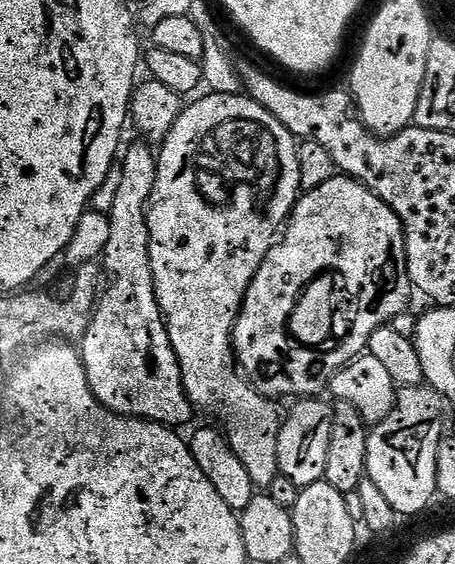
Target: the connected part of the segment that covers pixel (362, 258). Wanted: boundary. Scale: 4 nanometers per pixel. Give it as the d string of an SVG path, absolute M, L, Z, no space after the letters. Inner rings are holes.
M338 173L330 181L318 185L318 189L314 189L313 191L304 191L303 194L301 194L300 198L297 199L296 204L294 205L291 215L288 216L288 222L283 228L278 241L272 244L270 253L266 253L266 257L262 261L258 273L254 273L254 277L248 286L248 292L244 298L244 303L240 307L240 315L236 318L236 324L232 330L232 350L236 356L239 370L243 372L248 382L253 384L261 395L267 395L268 398L273 401L280 401L280 398L282 398L283 395L296 395L292 397L323 396L326 388L329 386L332 376L335 375L341 367L345 367L348 363L351 363L353 359L356 359L358 356L367 352L368 342L370 341L372 334L374 334L374 332L376 332L380 327L389 326L395 315L400 315L404 311L409 310L410 304L408 304L408 302L411 301L412 295L414 296L414 288L412 286L412 278L408 276L408 254L406 253L406 245L404 244L404 227L400 223L400 218L396 216L394 209L390 209L390 205L386 205L386 201L379 199L378 196L376 196L366 185L362 185L356 179L351 179L349 175ZM332 263L338 265L338 267L352 267L352 285L350 285L350 289L358 289L358 291L360 291L358 321L356 321L356 327L354 327L354 321L352 321L352 329L350 329L350 333L342 335L342 339L340 339L342 343L340 343L338 347L336 347L336 345L322 345L322 347L328 349L328 353L322 351L322 355L328 355L328 357L322 357L322 363L316 363L316 365L310 367L310 363L304 363L304 361L306 361L306 359L304 359L306 353L292 355L290 351L280 349L280 345L276 345L276 341L278 341L278 337L280 337L280 329L278 329L278 323L276 323L276 315L278 315L278 307L276 307L276 305L280 305L280 297L282 297L284 291L286 291L286 273L290 273L290 271L292 271L292 273L294 273L294 271L296 271L296 273L304 273L302 267L326 267L326 265L332 265Z

